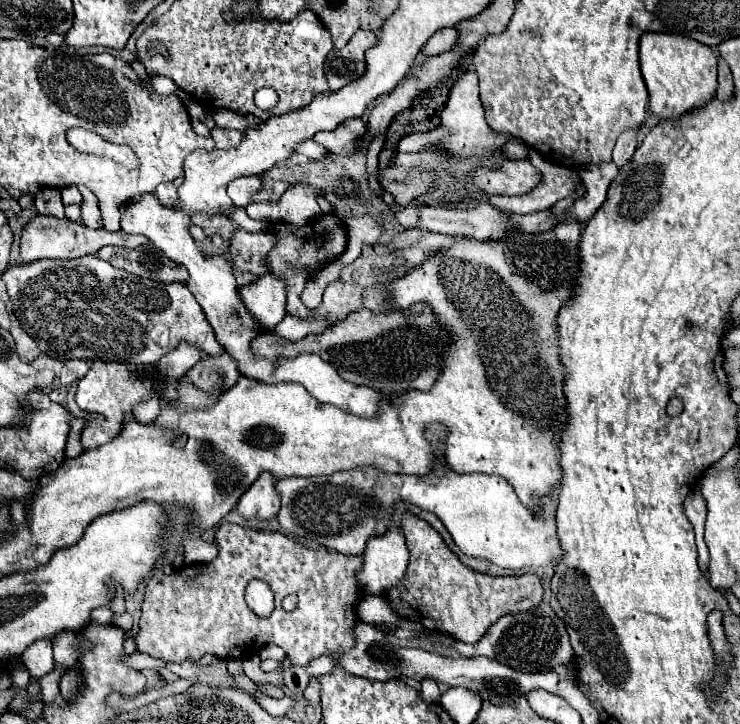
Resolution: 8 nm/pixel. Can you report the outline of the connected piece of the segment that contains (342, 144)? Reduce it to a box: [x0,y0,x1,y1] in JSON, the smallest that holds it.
[312,118,364,155]

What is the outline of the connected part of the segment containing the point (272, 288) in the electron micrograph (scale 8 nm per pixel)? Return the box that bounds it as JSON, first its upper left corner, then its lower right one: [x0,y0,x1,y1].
[240,273,284,331]

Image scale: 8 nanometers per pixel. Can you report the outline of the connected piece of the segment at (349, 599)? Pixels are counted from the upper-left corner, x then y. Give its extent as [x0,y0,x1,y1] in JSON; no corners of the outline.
[138,523,362,667]

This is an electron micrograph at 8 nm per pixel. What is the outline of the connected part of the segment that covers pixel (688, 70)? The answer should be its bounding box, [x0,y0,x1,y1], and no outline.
[640,33,716,119]

